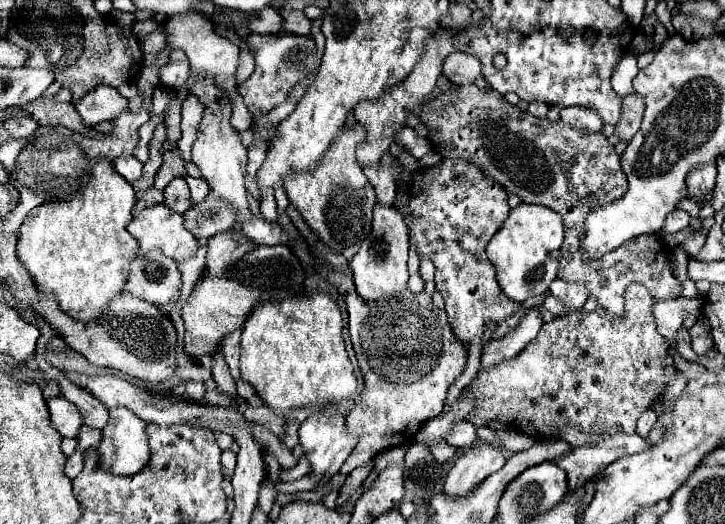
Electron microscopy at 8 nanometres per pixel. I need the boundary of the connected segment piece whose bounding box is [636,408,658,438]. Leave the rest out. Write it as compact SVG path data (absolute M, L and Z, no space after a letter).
M648 408L648 410L638 418L638 428L636 428L636 432L638 432L640 436L644 436L644 438L646 438L646 436L650 434L650 430L652 430L652 426L654 426L656 418L658 418L658 416L656 416L656 412Z

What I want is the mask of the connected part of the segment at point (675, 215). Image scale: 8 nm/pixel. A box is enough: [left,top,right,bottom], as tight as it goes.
[664,210,690,234]

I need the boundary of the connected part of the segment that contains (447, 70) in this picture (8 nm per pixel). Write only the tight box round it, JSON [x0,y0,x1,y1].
[444,52,482,84]

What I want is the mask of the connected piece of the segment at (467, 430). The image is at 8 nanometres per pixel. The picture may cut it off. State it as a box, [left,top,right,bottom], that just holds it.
[448,422,476,448]

